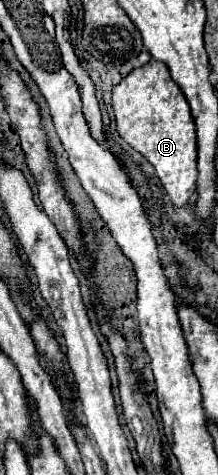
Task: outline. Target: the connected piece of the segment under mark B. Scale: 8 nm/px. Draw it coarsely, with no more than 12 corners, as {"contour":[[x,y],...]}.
{"contour":[[165,63],[115,85],[117,133],[171,203],[195,195],[195,123]]}

